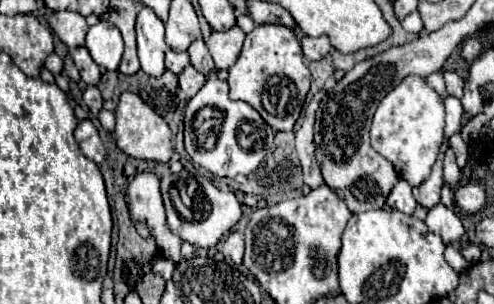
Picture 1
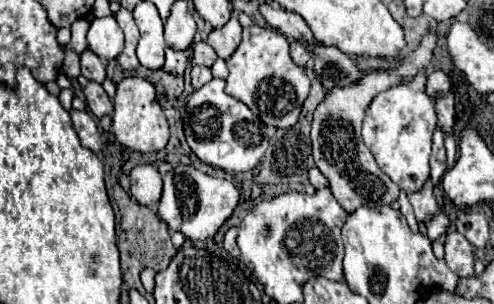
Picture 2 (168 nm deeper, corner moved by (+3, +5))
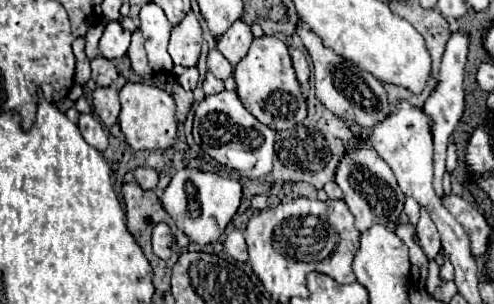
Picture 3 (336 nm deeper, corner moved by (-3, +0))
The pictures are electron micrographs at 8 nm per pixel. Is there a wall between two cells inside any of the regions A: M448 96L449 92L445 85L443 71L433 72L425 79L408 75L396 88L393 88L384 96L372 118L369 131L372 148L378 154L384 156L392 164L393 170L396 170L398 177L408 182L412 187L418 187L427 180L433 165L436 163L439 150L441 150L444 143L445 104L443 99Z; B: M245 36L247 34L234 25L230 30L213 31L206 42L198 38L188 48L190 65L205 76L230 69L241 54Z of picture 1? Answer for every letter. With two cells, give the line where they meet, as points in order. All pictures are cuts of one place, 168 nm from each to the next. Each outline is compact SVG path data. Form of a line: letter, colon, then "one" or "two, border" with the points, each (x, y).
A: two, border (425, 79), (433, 89), (443, 98)
B: two, border (205, 42), (213, 60), (215, 71)

